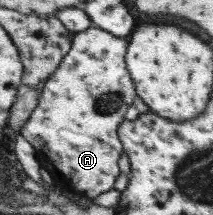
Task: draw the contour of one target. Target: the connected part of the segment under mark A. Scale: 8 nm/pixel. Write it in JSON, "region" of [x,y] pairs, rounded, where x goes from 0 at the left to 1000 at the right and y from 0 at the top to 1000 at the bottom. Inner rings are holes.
{"region":[[[423,121],[352,153],[319,247],[291,270],[263,330],[207,386],[178,479],[99,591],[89,623],[164,693],[164,730],[192,777],[221,786],[244,819],[249,865],[282,893],[376,898],[394,921],[446,921],[469,898],[535,879],[535,847],[563,814],[554,735],[577,702],[554,605],[587,558],[587,526],[629,479],[634,395],[592,321],[592,177],[554,172]]]}

